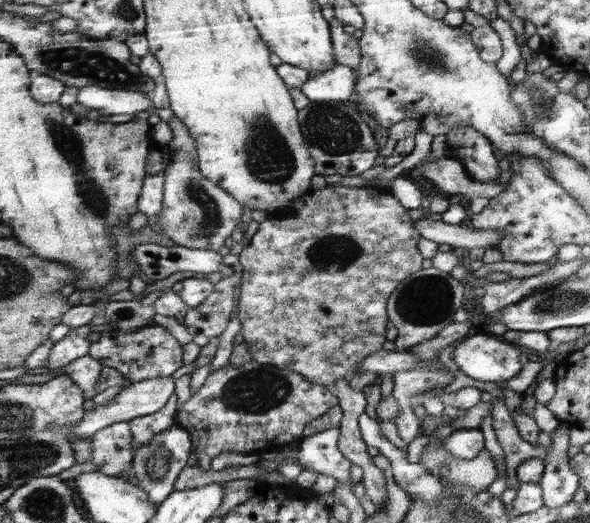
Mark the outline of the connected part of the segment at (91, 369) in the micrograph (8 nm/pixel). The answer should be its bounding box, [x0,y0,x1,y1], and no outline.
[62,355,102,399]

